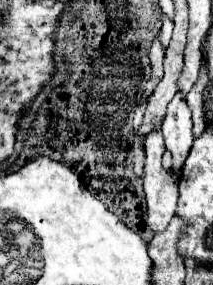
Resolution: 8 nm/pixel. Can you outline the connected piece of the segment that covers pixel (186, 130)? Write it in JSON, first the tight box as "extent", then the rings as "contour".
{"extent":[163,92,195,170],"contour":[[[177,92],[167,106],[167,114],[163,120],[163,136],[167,150],[173,154],[173,170],[177,170],[183,166],[183,160],[195,140],[191,110],[181,92]]]}

